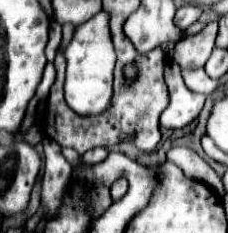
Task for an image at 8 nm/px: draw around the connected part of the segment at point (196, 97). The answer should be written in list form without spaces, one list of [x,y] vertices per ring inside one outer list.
[[[169,61],[165,79],[167,79],[171,101],[169,101],[169,107],[161,113],[161,127],[181,129],[199,117],[205,103],[205,95],[193,93],[187,89],[181,77],[181,69],[175,61]]]

